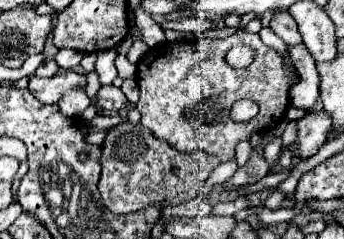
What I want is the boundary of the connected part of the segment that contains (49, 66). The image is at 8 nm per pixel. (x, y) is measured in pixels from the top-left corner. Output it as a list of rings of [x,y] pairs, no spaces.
[[[48,59],[48,61],[44,61],[44,63],[38,67],[36,77],[54,77],[58,71],[60,71],[58,63],[56,63],[54,59]]]

